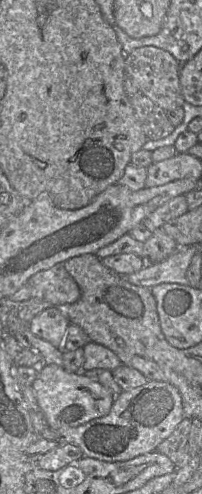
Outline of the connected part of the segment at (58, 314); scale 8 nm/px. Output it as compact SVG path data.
M49 307L31 320L29 330L61 351L61 342L70 324L60 308Z

